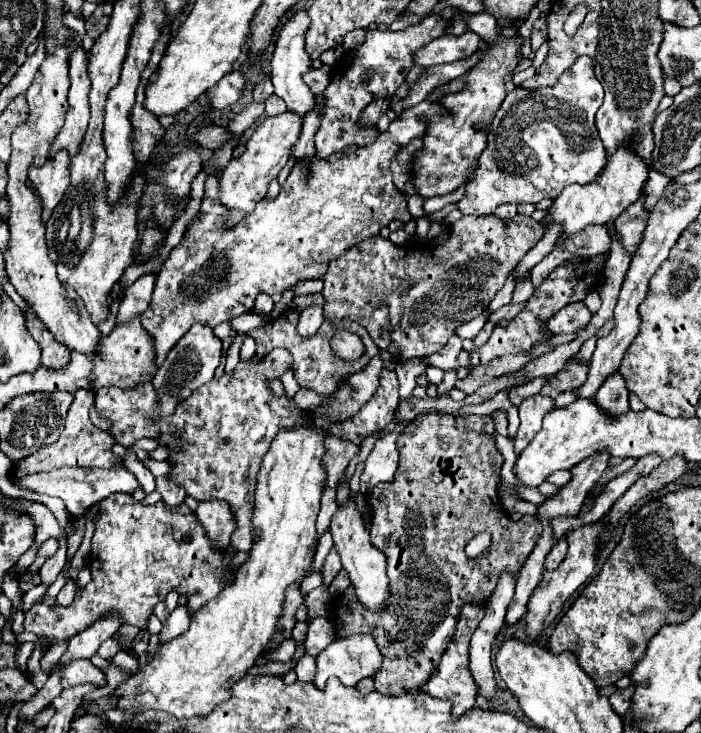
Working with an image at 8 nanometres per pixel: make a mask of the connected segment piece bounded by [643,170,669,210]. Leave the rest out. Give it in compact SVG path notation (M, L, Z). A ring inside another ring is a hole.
M651 170L651 172L649 172L649 180L647 180L647 182L645 182L645 186L643 186L643 198L645 198L643 208L651 210L651 202L653 202L653 200L657 200L657 198L661 198L661 194L663 194L663 190L665 190L667 182L669 182L669 178L667 178L667 176L663 176L663 174L655 172L655 170Z

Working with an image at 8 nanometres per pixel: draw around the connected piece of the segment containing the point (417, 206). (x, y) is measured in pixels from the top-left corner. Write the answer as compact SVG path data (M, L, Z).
M401 192L401 194L403 194L405 200L407 200L407 210L409 210L409 214L411 214L413 220L417 220L417 218L427 218L427 214L425 214L425 210L423 210L423 198L421 198L419 194L405 194L405 192Z

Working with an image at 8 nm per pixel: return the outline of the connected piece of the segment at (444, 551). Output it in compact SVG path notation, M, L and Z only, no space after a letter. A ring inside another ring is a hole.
M421 414L417 416L399 436L399 466L393 482L379 484L369 494L369 504L373 510L371 522L371 544L387 556L387 576L389 576L389 598L383 612L371 612L359 604L357 596L351 596L351 588L331 602L335 620L335 638L349 634L371 634L383 654L383 664L373 676L375 690L383 696L399 696L409 690L419 690L435 666L441 660L447 644L455 634L455 624L463 604L483 606L503 572L519 572L535 542L541 536L541 522L537 516L525 516L525 520L513 522L507 512L503 512L499 502L499 482L503 456L493 444L493 418L485 416L453 416L453 414ZM481 534L491 534L491 546L477 558L465 554L467 542Z

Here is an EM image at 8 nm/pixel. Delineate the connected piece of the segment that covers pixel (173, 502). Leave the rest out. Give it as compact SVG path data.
M167 476L157 478L157 492L161 494L163 502L165 502L167 506L171 506L171 508L181 506L183 500L185 500L185 496L187 496L185 490L183 490L181 486L177 486L175 482L171 482Z

